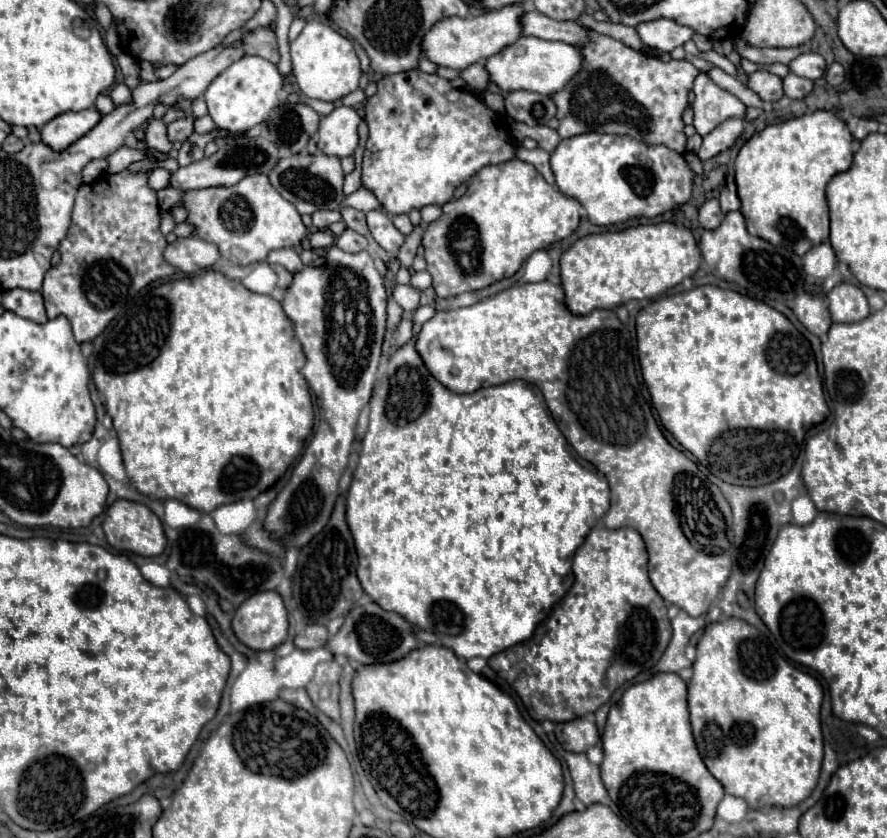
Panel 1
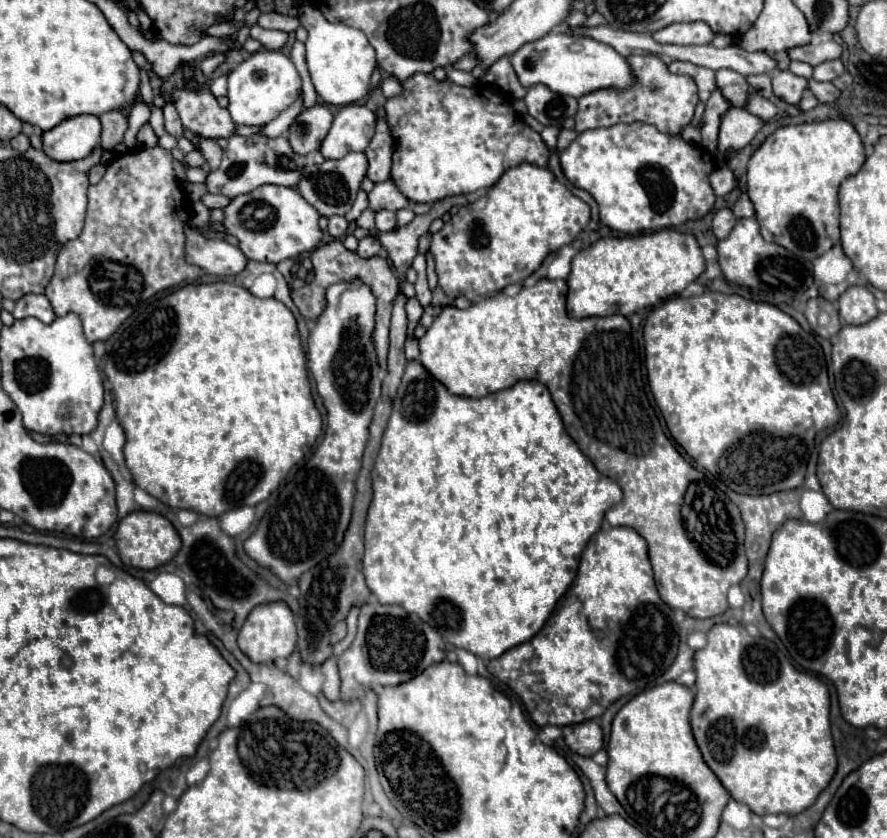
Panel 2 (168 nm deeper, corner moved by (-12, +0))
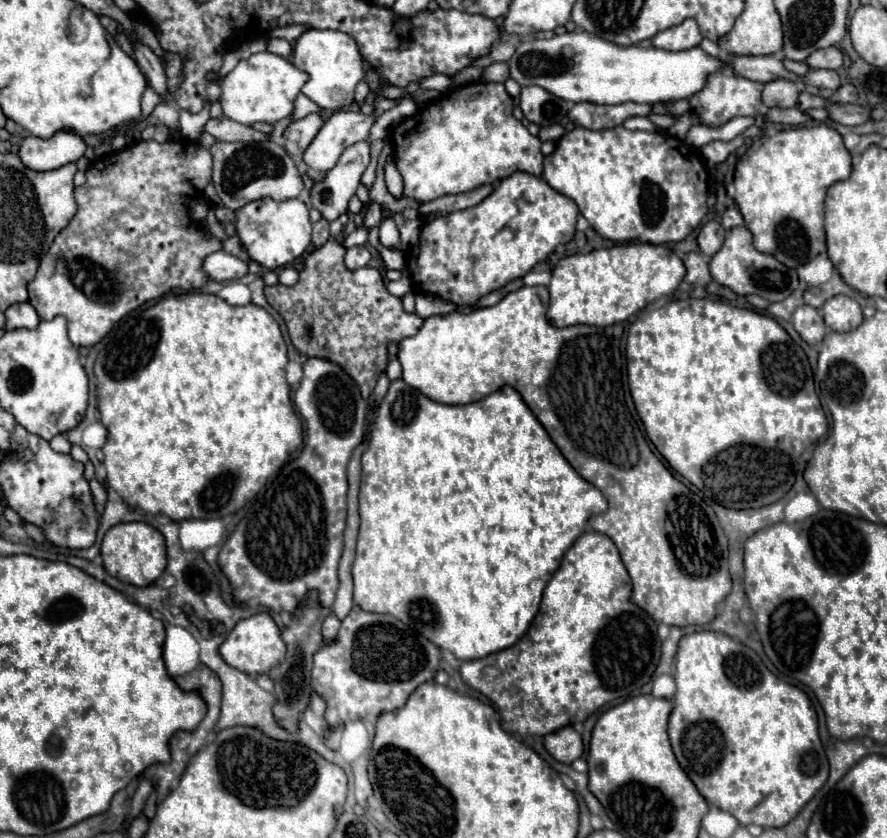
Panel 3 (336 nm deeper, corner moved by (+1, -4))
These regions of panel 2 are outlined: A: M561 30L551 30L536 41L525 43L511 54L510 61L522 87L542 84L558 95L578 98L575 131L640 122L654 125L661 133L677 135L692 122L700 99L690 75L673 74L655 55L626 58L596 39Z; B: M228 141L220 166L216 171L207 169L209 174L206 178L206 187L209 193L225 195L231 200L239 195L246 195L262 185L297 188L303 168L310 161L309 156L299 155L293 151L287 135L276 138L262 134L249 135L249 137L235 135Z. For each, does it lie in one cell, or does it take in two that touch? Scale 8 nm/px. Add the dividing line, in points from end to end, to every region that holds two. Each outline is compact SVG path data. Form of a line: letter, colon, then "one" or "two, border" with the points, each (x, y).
A: two, border (628, 58), (627, 61), (636, 76), (636, 82), (629, 88), (601, 88), (578, 98)
B: one

